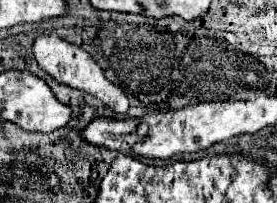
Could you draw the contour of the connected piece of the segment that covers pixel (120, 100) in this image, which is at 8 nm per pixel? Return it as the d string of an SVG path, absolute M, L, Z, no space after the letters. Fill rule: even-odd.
M51 34L51 36L39 36L35 40L35 44L33 44L33 56L35 56L39 68L45 70L49 76L53 76L57 82L67 84L67 86L73 86L73 88L79 88L79 90L85 90L85 92L97 96L105 106L109 106L117 114L125 114L127 112L129 102L127 102L127 96L123 94L123 90L117 88L117 86L113 86L103 76L101 66L85 50L81 50L81 48L77 48L77 46L61 40L55 34Z

